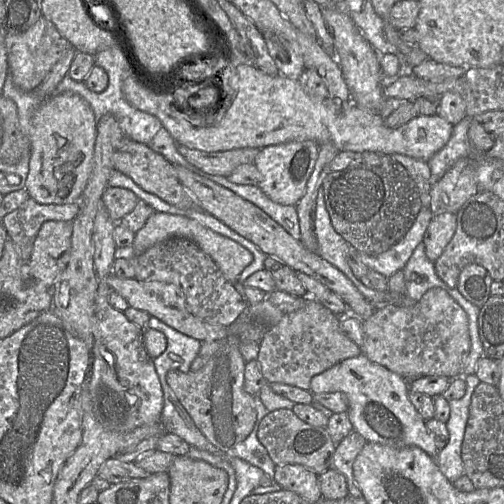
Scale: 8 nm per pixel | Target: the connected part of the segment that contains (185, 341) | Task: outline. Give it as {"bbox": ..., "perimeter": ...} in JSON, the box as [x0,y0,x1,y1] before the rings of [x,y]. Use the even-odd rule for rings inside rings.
{"bbox":[146,316,201,385],"perimeter":[[[152,316],[146,329],[162,332],[167,339],[166,350],[153,359],[160,382],[165,382],[167,385],[166,376],[171,370],[178,370],[183,373],[190,371],[191,364],[200,351],[201,342],[199,340],[176,331]]]}

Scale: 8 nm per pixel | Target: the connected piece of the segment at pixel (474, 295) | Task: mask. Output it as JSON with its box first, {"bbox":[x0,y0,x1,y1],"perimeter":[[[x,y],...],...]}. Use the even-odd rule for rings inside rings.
{"bbox":[457,263,492,308],"perimeter":[[[471,263],[462,269],[457,289],[468,301],[481,308],[492,295],[492,282],[492,277],[483,266]]]}

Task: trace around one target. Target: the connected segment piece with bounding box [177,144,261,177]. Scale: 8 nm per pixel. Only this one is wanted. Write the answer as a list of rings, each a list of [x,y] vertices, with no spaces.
[[[177,144],[179,153],[192,165],[200,170],[227,177],[242,164],[253,164],[261,149],[239,148],[222,152],[204,152]]]

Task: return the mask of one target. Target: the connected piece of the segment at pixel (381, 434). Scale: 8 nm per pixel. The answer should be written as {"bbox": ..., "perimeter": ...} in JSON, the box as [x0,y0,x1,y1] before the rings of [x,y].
{"bbox":[310,353,438,459],"perimeter":[[[364,353],[345,359],[310,381],[313,394],[343,392],[348,399],[348,417],[367,442],[394,447],[416,446],[436,459],[438,449],[426,421],[409,400],[409,381],[386,367],[372,362]]]}

